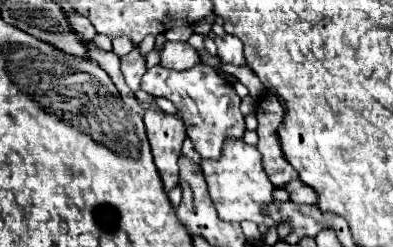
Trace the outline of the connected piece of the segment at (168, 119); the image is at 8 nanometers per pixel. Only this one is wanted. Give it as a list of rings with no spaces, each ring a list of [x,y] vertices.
[[[147,110],[143,120],[147,126],[147,138],[155,164],[161,172],[163,186],[169,192],[173,186],[179,184],[177,158],[181,156],[181,146],[187,138],[183,120],[179,114],[167,114],[161,110]]]

